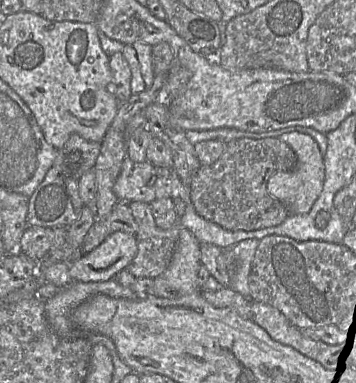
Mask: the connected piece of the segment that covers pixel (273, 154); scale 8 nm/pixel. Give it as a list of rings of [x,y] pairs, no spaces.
[[[279,137],[238,138],[225,144],[225,151],[212,164],[201,165],[188,185],[190,201],[204,219],[230,231],[253,231],[275,227],[289,216],[287,207],[267,191],[267,181],[276,172],[290,171],[297,164],[294,151]]]

